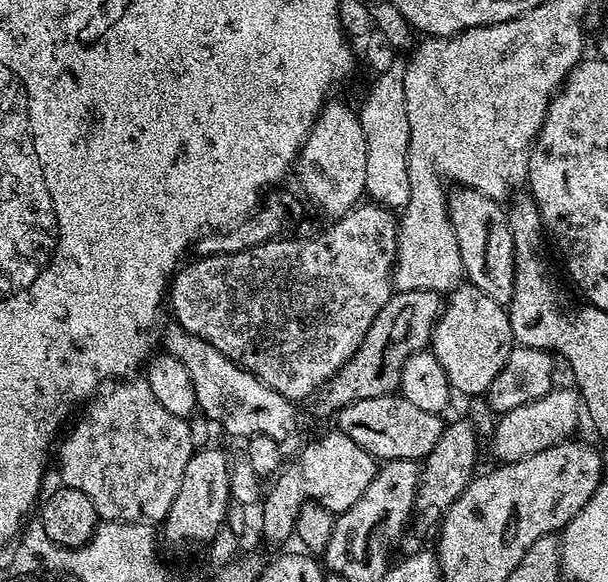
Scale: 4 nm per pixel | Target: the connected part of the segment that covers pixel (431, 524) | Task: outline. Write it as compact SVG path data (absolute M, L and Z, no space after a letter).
M453 421L441 430L439 443L423 459L417 474L417 490L413 500L413 511L407 522L407 532L400 538L399 549L408 555L422 550L421 540L432 534L441 524L446 510L451 503L462 493L475 476L477 461L473 452L477 449L477 433L465 421Z

